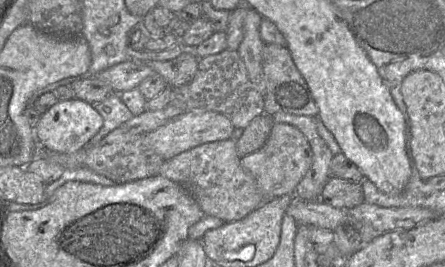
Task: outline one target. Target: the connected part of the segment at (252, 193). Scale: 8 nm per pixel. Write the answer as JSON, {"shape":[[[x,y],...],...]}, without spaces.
{"shape":[[[236,141],[208,142],[165,161],[160,174],[185,188],[196,200],[205,216],[214,216],[224,223],[238,221],[263,204],[263,193],[253,176],[240,165]]]}

